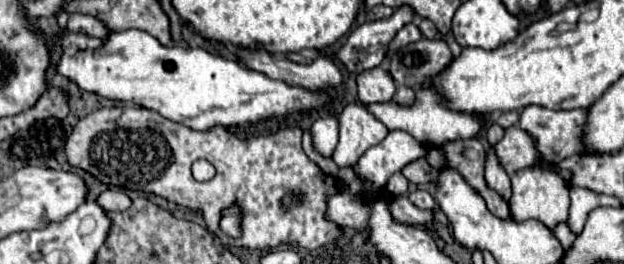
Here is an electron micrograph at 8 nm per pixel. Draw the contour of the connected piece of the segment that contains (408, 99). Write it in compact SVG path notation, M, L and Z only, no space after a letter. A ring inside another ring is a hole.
M398 87L396 93L394 93L394 97L392 97L392 101L398 103L398 105L402 105L402 107L410 107L416 101L416 93L410 87Z

